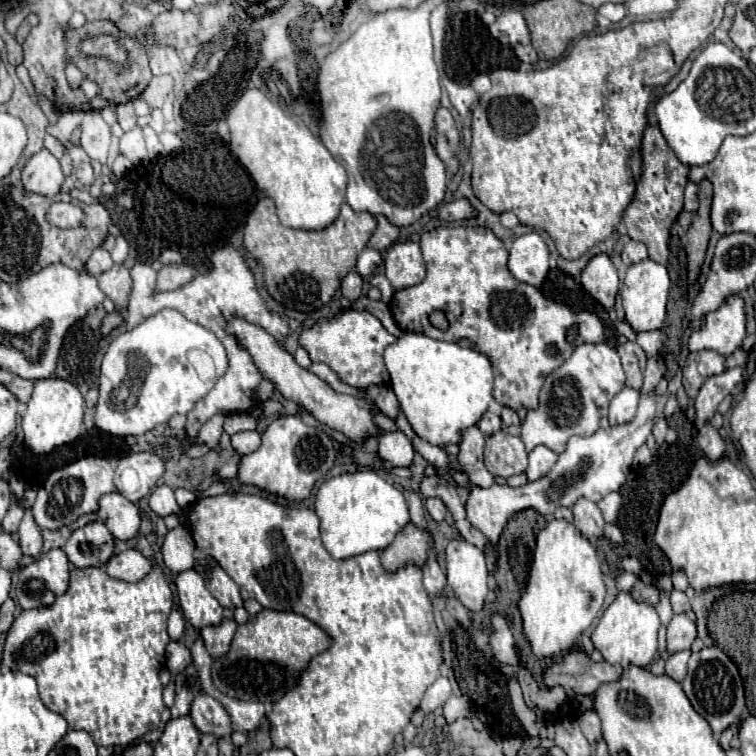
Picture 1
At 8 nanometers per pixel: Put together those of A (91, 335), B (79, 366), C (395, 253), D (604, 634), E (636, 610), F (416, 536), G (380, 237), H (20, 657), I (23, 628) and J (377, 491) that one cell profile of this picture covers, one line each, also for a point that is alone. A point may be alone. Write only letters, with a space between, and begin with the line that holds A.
A B
C
D E
F
G
H I
J

